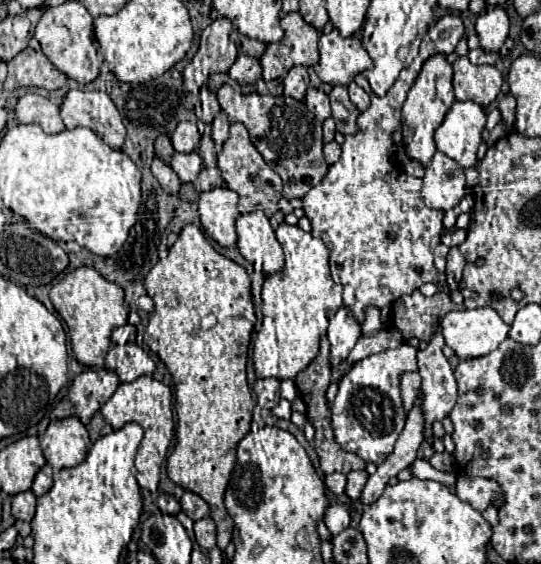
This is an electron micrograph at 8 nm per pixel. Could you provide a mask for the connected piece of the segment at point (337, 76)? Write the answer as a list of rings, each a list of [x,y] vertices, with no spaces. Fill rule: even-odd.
[[[337,29],[319,37],[319,79],[329,85],[349,85],[357,73],[373,69],[373,61],[357,37],[341,37]]]

